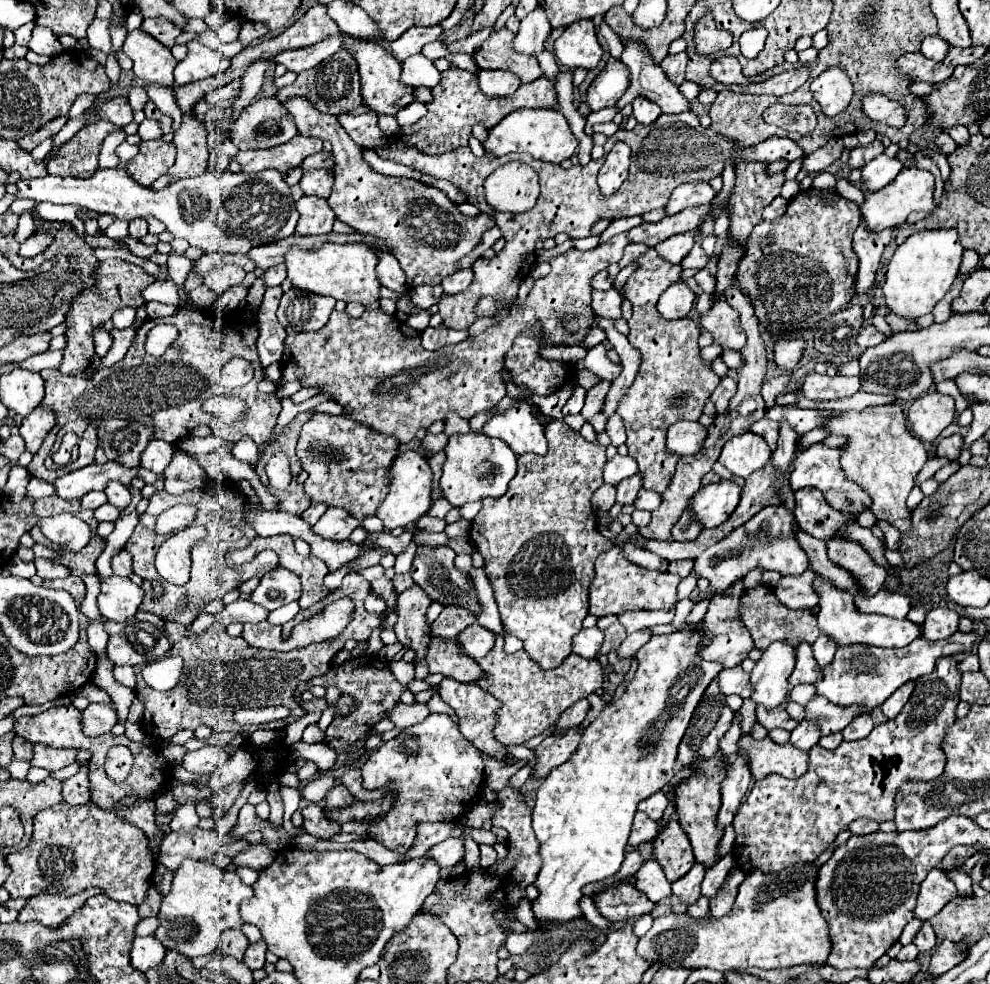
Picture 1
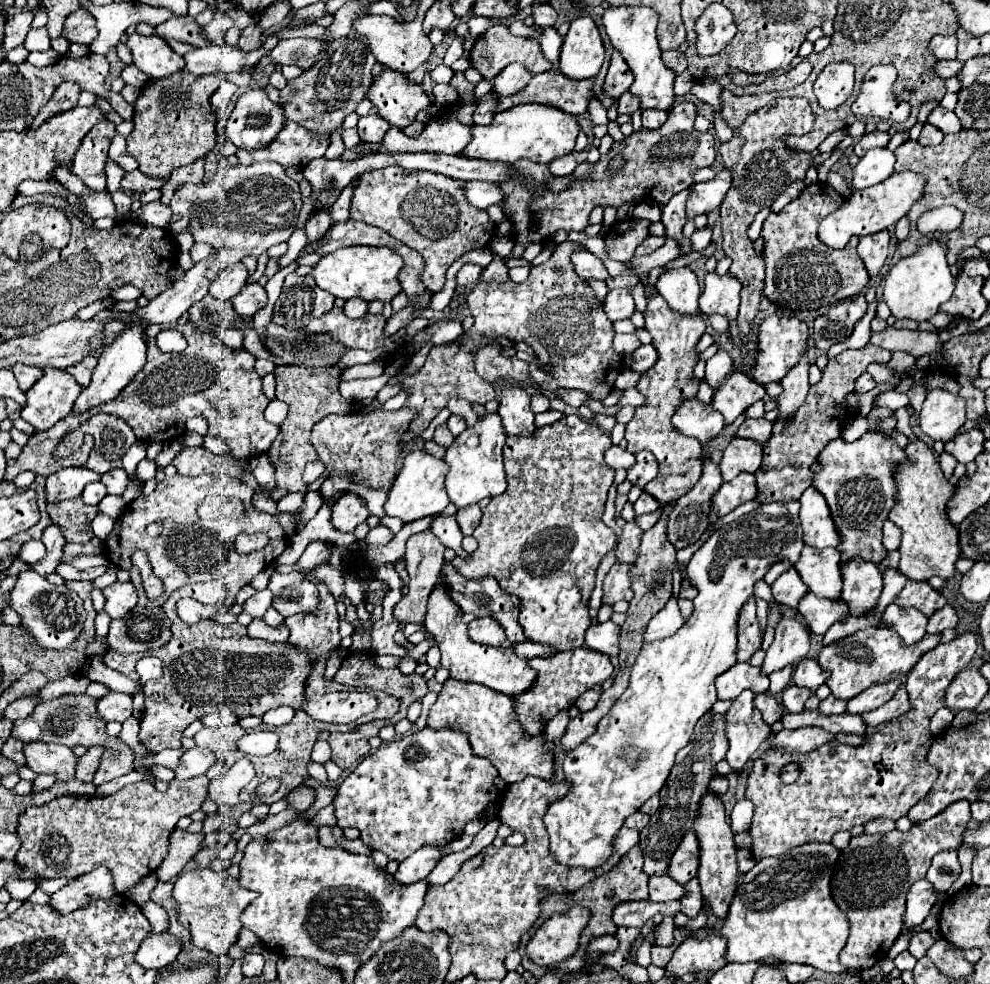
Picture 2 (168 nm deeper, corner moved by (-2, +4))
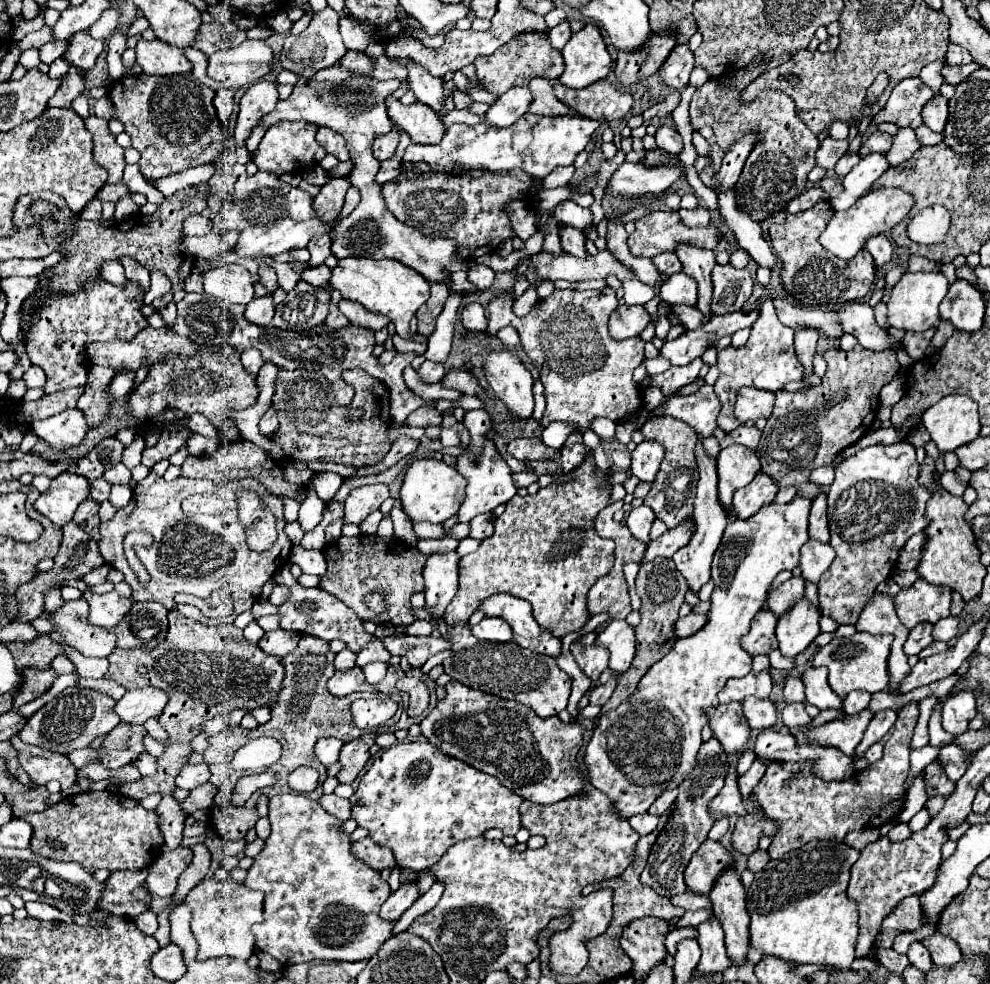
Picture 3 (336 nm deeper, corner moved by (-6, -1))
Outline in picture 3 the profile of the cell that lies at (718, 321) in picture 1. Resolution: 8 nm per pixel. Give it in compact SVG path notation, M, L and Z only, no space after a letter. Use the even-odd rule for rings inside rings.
M715 265L713 269L713 315L729 315L739 311L751 295L753 279L749 269L733 269L731 265Z

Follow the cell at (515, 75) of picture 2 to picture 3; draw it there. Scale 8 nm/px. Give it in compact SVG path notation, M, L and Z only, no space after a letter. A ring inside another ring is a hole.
M533 77L527 87L533 93L533 101L529 105L531 113L539 113L539 115L577 115L575 111L571 111L569 107L559 103L559 99L555 99L549 79Z

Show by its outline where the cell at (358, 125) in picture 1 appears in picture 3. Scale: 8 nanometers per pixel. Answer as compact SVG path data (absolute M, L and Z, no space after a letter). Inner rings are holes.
M393 127L393 129L391 129L389 133L385 133L385 135L377 135L375 141L373 141L373 155L375 155L379 161L385 161L385 159L393 157L393 153L395 153L395 149L397 149L397 145L399 145L399 137L401 137L401 133L399 133L397 127Z

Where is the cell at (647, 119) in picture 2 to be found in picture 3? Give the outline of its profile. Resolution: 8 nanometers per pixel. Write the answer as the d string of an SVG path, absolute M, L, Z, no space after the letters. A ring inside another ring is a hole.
M661 125L655 133L655 139L657 139L657 145L669 153L681 153L681 149L683 149L681 135L677 133L677 129L673 129L669 125Z

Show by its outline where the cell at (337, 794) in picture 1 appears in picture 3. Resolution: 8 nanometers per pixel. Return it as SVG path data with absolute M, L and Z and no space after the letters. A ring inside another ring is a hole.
M403 741L381 753L369 767L369 771L359 781L357 791L351 801L351 819L357 821L359 827L369 831L369 839L381 847L393 851L395 861L401 869L409 869L413 873L421 873L435 865L443 853L455 845L457 841L479 837L483 831L497 827L505 835L515 835L521 829L521 813L519 807L523 799L509 787L501 785L499 779L477 771L475 767L445 755L427 741Z

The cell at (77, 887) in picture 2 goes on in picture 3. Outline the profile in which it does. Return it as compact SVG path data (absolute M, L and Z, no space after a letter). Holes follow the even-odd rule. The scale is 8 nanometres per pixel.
M111 871L105 881L105 889L101 891L101 899L97 901L97 909L113 915L131 915L147 911L145 903L133 899L131 891L139 885L145 885L147 871Z

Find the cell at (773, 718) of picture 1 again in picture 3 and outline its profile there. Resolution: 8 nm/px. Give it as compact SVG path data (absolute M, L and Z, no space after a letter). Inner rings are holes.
M745 699L743 701L743 711L747 717L747 723L751 723L753 729L769 729L777 721L777 707L769 699Z

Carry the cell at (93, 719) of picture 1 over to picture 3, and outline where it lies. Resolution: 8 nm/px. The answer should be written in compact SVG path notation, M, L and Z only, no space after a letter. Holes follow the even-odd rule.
M153 687L129 689L115 703L115 713L123 723L143 725L149 717L159 717L165 703L167 703L167 695Z

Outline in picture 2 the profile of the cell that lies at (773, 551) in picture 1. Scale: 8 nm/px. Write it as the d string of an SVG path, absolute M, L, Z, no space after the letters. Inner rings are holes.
M773 502L761 504L753 512L729 524L723 524L719 530L711 534L711 538L699 548L689 566L687 576L689 584L699 590L693 600L695 610L689 620L673 634L663 640L655 640L645 644L641 654L637 656L629 686L623 696L615 702L607 716L597 724L595 734L591 734L583 744L573 748L565 762L565 778L573 784L571 792L549 806L545 814L545 826L551 838L551 852L555 860L565 866L581 866L595 868L601 866L613 850L613 840L625 818L635 814L653 794L657 794L667 780L671 766L675 764L675 754L689 744L693 728L697 720L711 710L717 702L715 678L727 672L735 662L735 646L737 646L737 618L743 604L753 596L753 586L757 580L769 572L775 562L789 560L797 562L803 548L803 530L799 524L799 502Z

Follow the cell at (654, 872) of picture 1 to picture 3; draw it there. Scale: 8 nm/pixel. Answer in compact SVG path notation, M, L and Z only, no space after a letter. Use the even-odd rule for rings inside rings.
M685 891L683 895L673 895L671 903L677 907L683 907L685 911L695 911L695 909L703 909L703 907L711 907L711 901L707 895L697 895L697 893L689 893Z

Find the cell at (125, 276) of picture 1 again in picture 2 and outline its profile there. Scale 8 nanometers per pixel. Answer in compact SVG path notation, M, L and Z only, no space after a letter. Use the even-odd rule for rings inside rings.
M89 356L89 358L85 358L83 362L79 362L77 366L69 366L67 372L75 376L75 380L79 382L79 386L87 388L89 382L91 382L91 374L93 374L95 362L97 362L97 358L95 358L95 356Z

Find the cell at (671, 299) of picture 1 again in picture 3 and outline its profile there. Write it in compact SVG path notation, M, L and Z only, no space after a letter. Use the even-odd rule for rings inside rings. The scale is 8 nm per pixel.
M675 273L667 277L667 281L661 287L661 299L671 305L689 305L695 307L697 303L697 283L689 275Z

